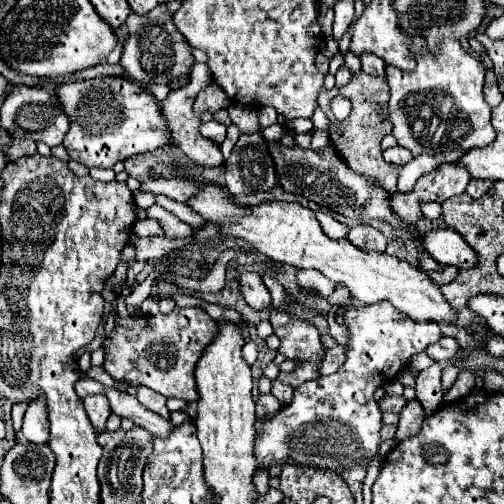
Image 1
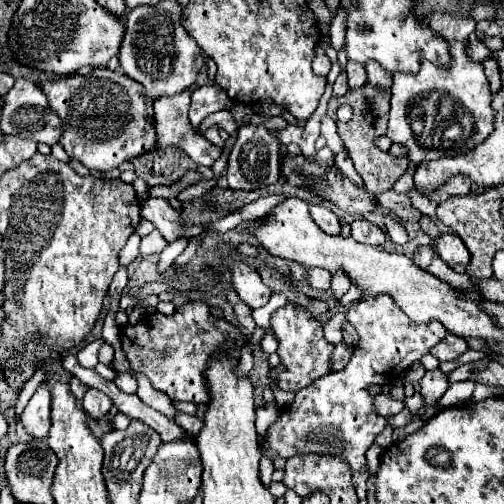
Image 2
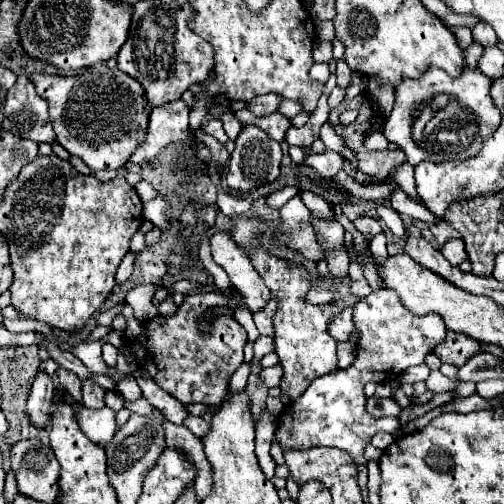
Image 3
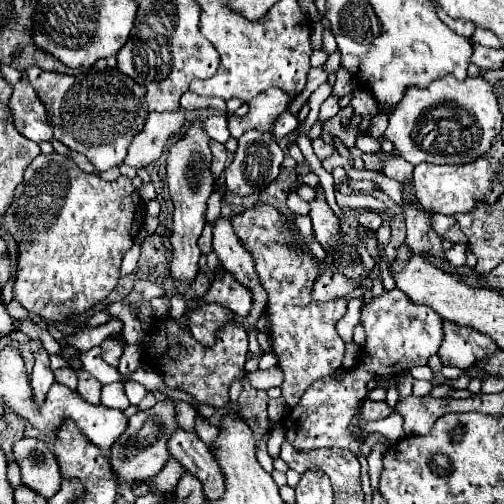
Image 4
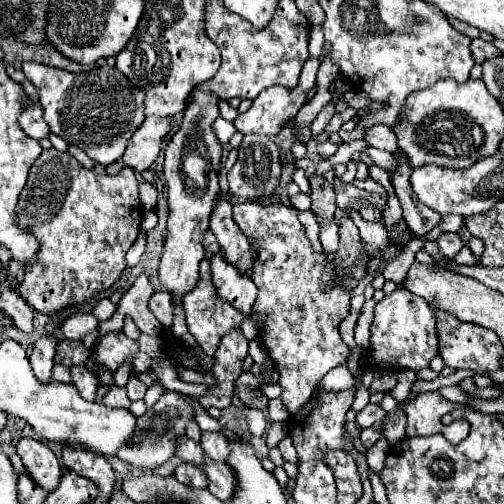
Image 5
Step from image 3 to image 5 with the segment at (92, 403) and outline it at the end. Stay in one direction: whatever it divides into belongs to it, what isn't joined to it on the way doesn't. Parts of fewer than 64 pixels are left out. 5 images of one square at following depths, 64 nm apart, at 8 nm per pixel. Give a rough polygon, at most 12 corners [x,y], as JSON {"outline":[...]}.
{"outline":[[72,366],[72,384],[84,400],[94,400],[98,380],[86,366]]}

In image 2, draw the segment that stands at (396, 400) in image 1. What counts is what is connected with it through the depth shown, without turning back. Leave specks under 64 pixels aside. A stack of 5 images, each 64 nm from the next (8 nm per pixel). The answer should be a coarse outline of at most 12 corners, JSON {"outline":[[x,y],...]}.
{"outline":[[376,394],[374,406],[380,416],[396,416],[404,408],[388,394]]}

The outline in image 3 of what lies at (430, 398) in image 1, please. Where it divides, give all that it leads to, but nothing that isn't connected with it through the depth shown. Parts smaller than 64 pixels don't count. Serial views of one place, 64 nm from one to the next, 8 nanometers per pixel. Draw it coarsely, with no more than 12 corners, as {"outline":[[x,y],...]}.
{"outline":[[431,371],[426,386],[432,392],[452,392],[460,380]]}

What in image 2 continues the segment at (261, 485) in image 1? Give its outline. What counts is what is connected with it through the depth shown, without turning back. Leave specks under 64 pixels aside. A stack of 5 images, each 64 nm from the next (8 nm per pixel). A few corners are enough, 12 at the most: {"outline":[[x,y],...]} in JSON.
{"outline":[[260,458],[260,480],[262,484],[270,484],[274,464],[272,458]]}

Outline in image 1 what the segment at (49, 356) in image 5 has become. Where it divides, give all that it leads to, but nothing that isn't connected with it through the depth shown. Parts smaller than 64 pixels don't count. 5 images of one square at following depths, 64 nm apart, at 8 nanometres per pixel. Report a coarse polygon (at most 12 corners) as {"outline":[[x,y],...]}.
{"outline":[[44,396],[28,404],[22,434],[34,444],[48,442]]}

